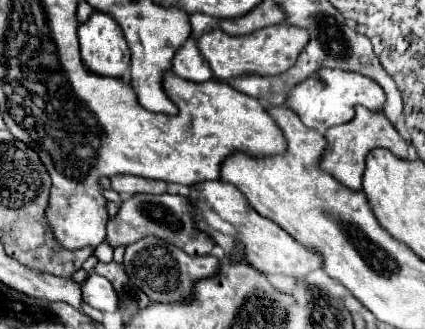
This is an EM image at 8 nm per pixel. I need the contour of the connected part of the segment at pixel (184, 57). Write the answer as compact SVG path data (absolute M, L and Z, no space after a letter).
M190 36L174 54L172 70L186 80L192 82L206 82L212 78L212 70L208 62L204 62L204 56L200 54L200 48L196 46L196 40Z

